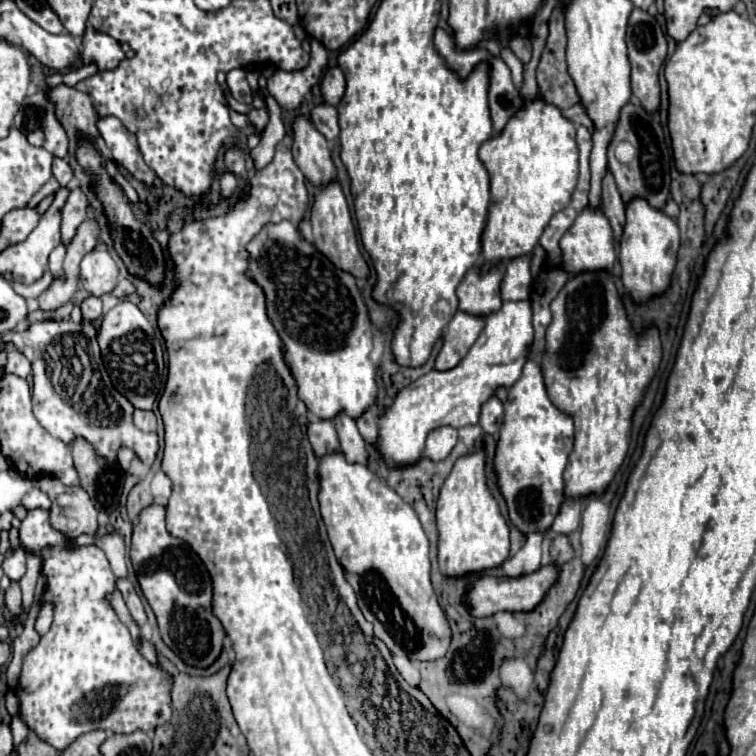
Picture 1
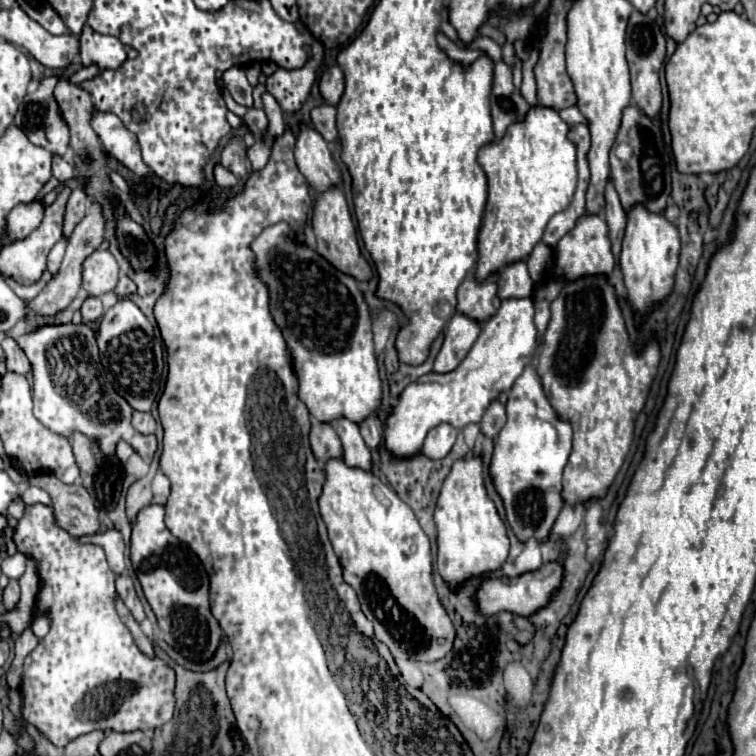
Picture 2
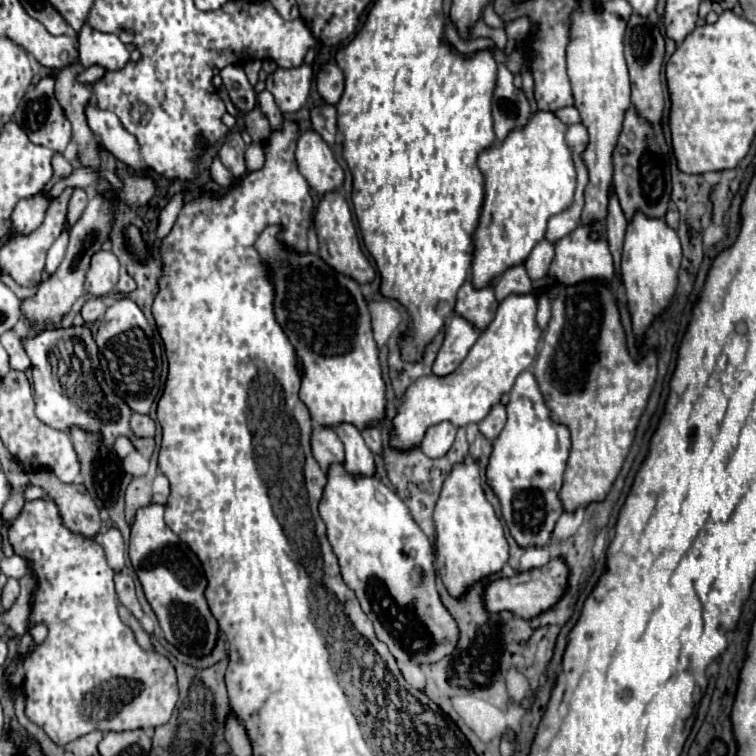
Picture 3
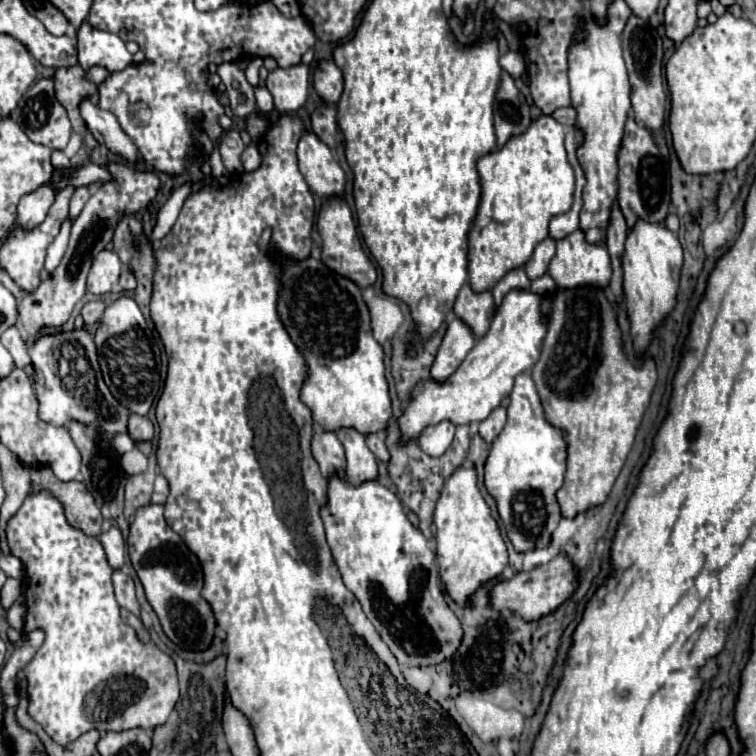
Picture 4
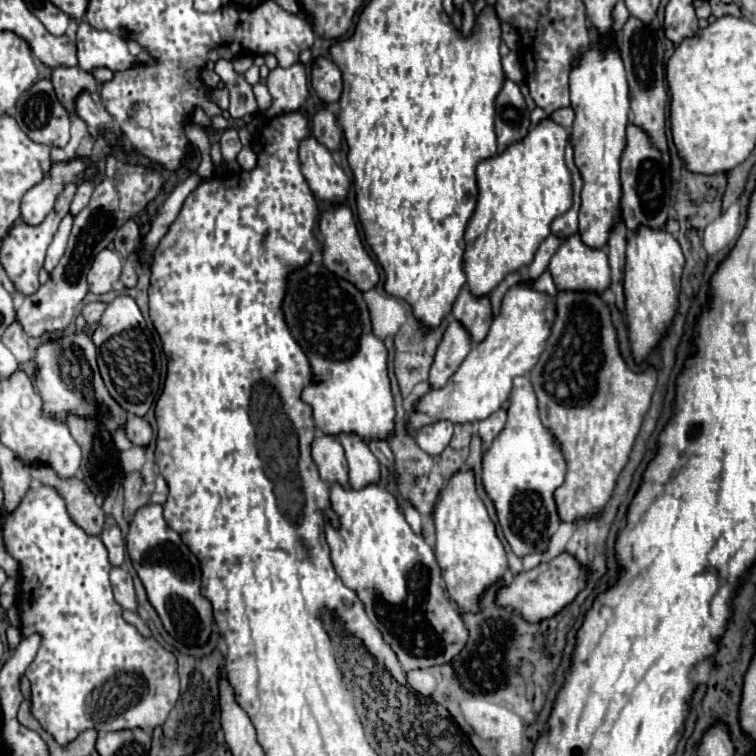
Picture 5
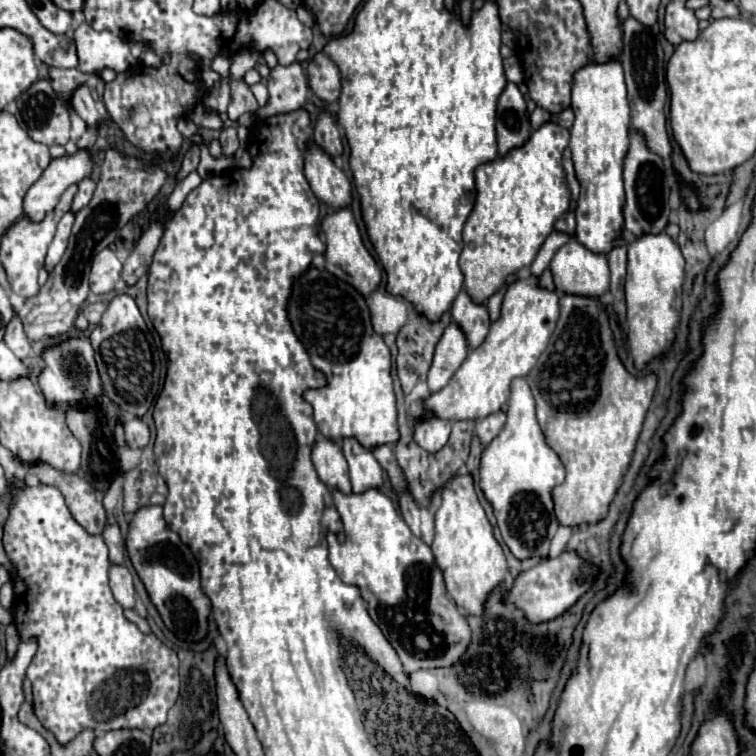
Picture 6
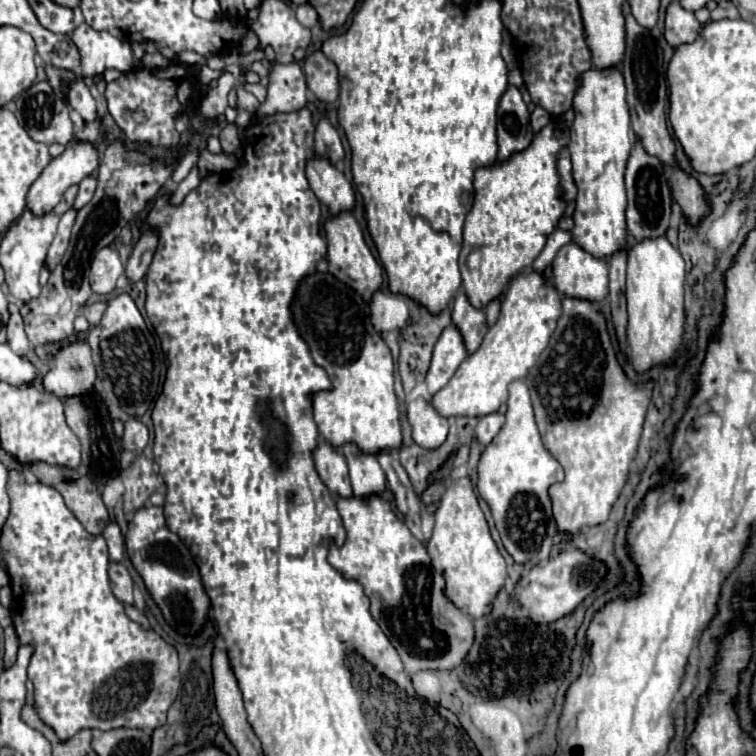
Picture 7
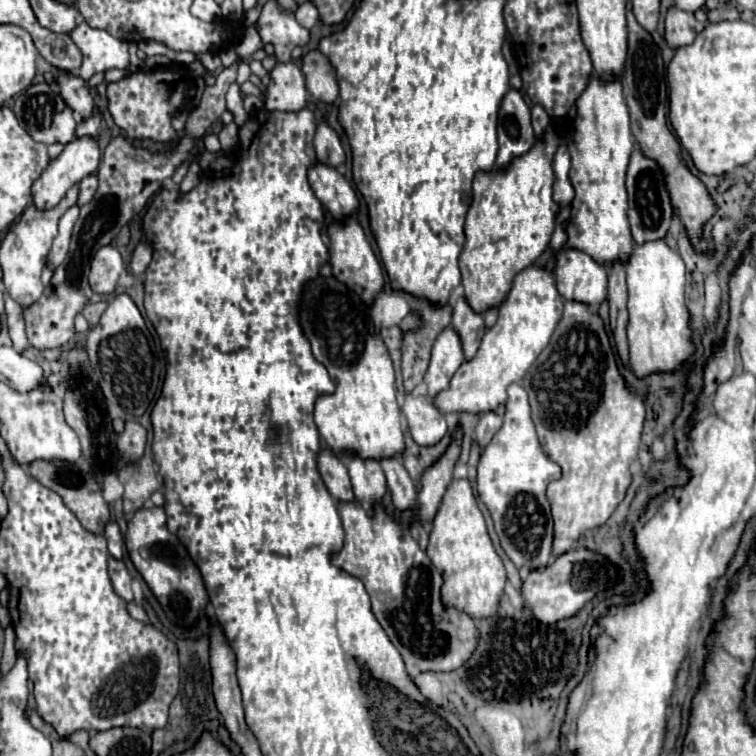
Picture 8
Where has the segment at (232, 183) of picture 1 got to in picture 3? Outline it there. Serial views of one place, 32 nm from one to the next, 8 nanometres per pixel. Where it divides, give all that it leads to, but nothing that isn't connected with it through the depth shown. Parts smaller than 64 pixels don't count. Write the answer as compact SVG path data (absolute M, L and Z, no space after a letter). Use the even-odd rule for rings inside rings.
M214 156L212 166L210 166L210 174L212 174L212 180L220 186L230 186L234 182L234 176L224 168L224 164L220 162L220 156Z

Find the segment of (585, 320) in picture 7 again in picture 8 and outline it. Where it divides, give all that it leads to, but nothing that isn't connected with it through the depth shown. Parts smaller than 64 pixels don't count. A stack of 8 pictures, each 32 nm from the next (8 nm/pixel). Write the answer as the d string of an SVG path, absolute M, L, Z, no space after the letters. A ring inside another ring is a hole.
M566 302L564 316L558 328L554 330L550 344L528 368L522 386L524 390L528 390L532 422L536 426L540 446L544 454L548 454L548 458L552 458L552 462L556 462L562 468L560 482L550 482L546 490L554 518L552 552L554 556L560 556L572 550L584 536L584 532L602 526L612 516L616 506L624 500L626 490L632 482L630 464L636 460L640 446L640 434L646 412L644 400L630 392L624 384L602 320L594 312L590 312L586 304L580 302Z

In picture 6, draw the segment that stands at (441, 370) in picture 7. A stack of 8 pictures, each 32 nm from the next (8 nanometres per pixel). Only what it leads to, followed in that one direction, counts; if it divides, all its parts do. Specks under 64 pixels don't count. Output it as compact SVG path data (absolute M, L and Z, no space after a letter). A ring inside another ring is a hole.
M450 322L440 342L436 344L436 354L426 380L430 392L438 392L440 388L444 388L466 356L468 356L466 336L456 322Z

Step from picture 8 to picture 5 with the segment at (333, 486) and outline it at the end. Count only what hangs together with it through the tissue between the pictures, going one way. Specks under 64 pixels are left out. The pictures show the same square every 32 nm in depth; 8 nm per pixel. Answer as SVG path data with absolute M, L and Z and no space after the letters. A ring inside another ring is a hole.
M318 434L314 438L312 460L316 462L320 478L324 478L324 482L340 482L340 486L348 486L348 464L344 458L344 448L334 436Z

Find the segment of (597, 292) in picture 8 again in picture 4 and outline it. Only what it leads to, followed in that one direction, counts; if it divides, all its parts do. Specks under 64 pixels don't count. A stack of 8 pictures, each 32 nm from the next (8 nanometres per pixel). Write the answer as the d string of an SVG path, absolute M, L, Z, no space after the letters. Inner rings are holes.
M576 230L572 232L568 238L558 240L556 246L556 254L550 262L548 268L550 276L554 278L558 288L572 288L572 286L600 286L606 288L612 276L612 268L610 268L610 256L606 246L592 246L584 240L584 232Z

